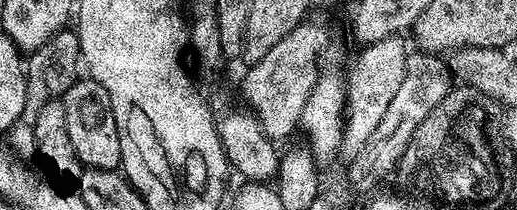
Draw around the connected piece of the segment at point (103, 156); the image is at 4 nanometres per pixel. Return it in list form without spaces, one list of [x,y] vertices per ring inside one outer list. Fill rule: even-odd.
[[[89,76],[79,77],[61,97],[68,123],[68,137],[72,140],[72,149],[88,170],[118,170],[122,162],[124,135],[118,129],[116,116],[112,112],[112,100],[104,92],[104,84]]]

